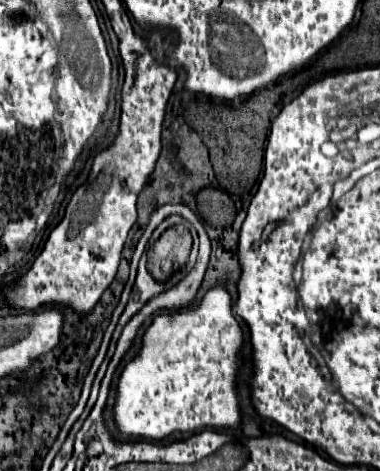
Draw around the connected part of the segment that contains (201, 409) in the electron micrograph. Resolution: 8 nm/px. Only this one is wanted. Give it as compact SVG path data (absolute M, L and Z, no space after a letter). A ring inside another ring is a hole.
M222 285L212 287L202 303L194 309L182 309L158 315L148 327L142 349L122 371L118 383L118 399L114 405L114 419L124 439L160 441L176 431L196 433L204 427L238 427L240 407L236 395L238 351L242 345L242 329L232 315L232 299Z

